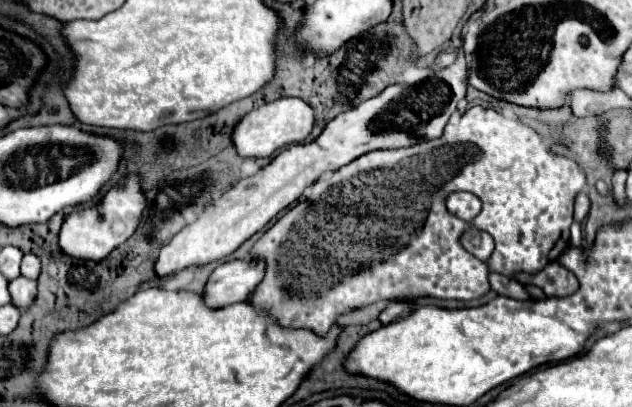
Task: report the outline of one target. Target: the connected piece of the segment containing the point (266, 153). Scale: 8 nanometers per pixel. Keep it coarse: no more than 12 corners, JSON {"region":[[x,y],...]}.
{"region":[[280,98],[242,118],[234,146],[270,158],[304,142],[316,122],[298,98]]}

